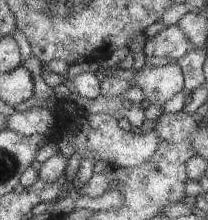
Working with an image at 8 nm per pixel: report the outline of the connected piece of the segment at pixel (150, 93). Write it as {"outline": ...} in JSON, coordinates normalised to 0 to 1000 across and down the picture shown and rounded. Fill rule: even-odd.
{"outline":[[[808,286],[784,300],[688,300],[668,323],[639,318],[654,332],[644,373],[630,391],[668,391],[692,418],[692,455],[721,455],[726,473],[784,477],[798,455],[817,455],[841,427],[856,427],[889,400],[889,341],[856,286]]]}

